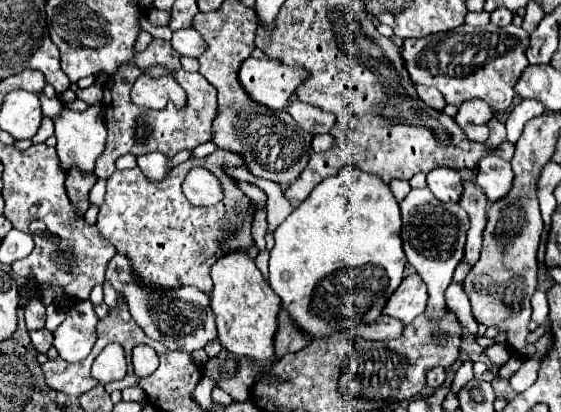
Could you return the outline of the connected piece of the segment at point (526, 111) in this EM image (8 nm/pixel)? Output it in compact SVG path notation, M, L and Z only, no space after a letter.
M523 99L519 105L515 105L513 111L511 111L511 115L509 115L509 119L505 121L507 141L517 143L517 139L521 137L523 125L525 125L529 119L537 117L539 113L543 113L543 111L545 111L545 107L543 107L539 101L535 101L535 99Z

